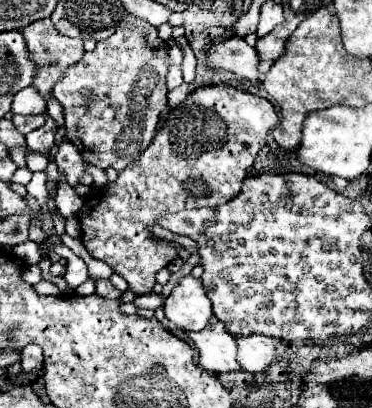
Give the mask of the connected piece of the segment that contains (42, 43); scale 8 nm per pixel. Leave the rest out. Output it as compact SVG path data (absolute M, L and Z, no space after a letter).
M51 19L35 21L21 29L33 61L63 61L63 73L83 57L83 41L59 35Z

